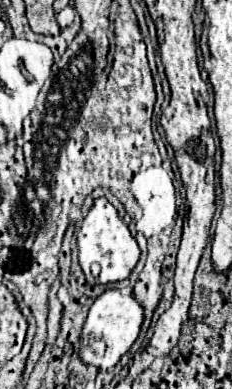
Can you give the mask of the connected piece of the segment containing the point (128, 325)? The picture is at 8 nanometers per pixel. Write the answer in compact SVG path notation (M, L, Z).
M107 289L103 295L95 299L83 323L83 331L79 339L81 341L81 347L79 347L81 363L95 365L101 371L113 369L119 363L119 359L135 343L141 323L143 323L143 307L131 295L121 295L121 291L117 289Z

